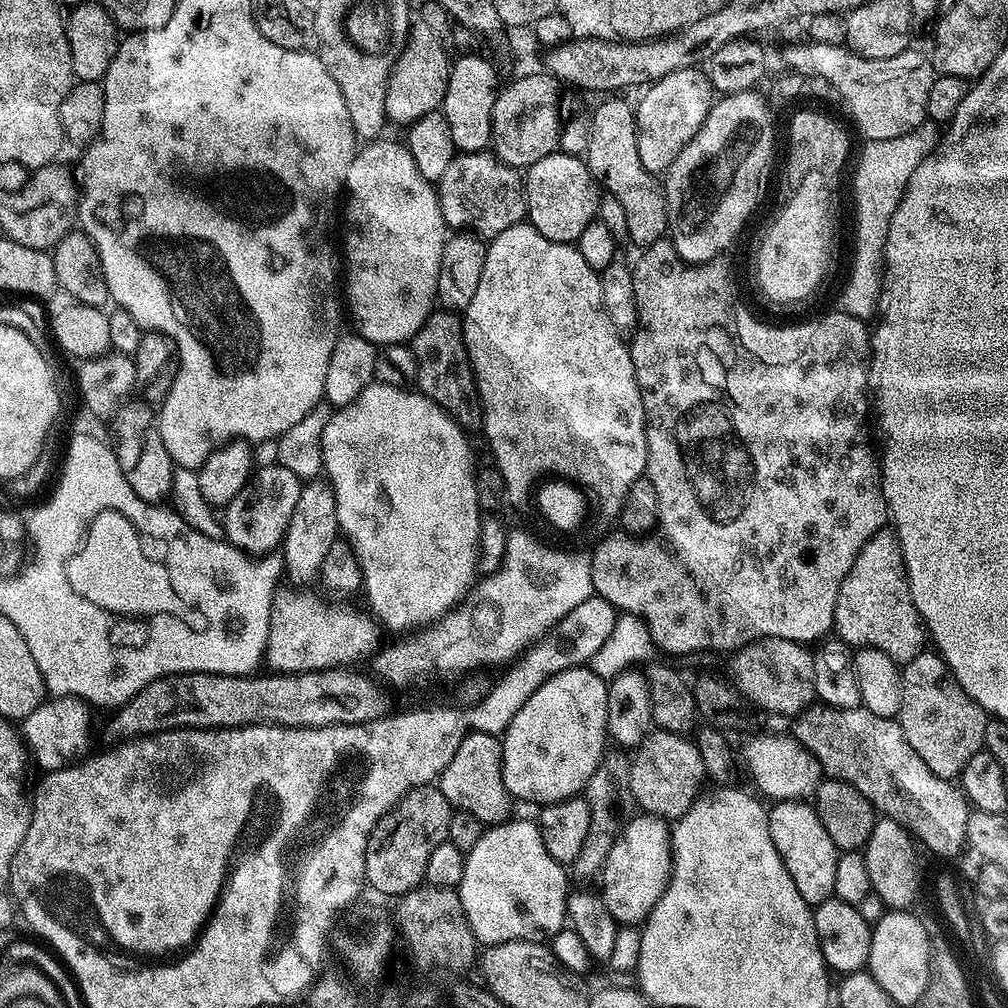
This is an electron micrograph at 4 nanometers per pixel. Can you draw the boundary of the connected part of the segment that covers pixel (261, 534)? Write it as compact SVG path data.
M278 462L271 463L265 468L257 467L249 476L246 486L234 494L222 512L228 543L249 554L263 554L275 549L288 533L290 514L294 514L294 506L298 506L298 494L302 487L300 477L294 474L294 470L286 470L286 466Z

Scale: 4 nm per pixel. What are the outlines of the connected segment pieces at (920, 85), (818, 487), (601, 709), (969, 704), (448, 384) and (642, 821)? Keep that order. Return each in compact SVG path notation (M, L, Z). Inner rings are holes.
M793 43L790 47L787 47L789 53L787 67L793 73L800 73L804 76L835 80L836 87L840 88L845 96L848 96L849 103L852 104L853 111L856 112L856 118L863 125L864 132L868 133L868 135L879 137L896 136L896 133L909 131L912 125L928 116L927 99L934 79L934 69L931 59L925 53L923 56L920 52L909 50L898 54L894 58L864 60L847 46L807 43L796 45Z
M668 238L654 242L648 248L643 249L639 255L640 257L637 258L636 264L633 263L631 265L632 277L634 278L634 298L638 306L638 327L635 332L631 333L630 351L636 377L638 378L638 390L642 394L644 425L646 426L646 475L650 482L654 482L654 494L658 494L658 518L656 519L656 527L643 536L629 536L623 530L616 530L613 536L606 537L596 549L591 549L593 593L597 597L605 599L606 602L612 604L621 613L629 616L639 616L648 629L651 643L653 645L657 644L664 652L673 652L676 656L684 656L687 652L728 652L727 654L732 654L741 648L745 648L753 640L762 640L769 636L782 638L783 640L795 640L796 643L805 646L811 645L811 640L816 640L815 642L823 641L833 631L832 619L834 618L834 606L838 598L838 590L846 578L846 574L850 574L850 566L854 566L854 558L858 558L862 546L866 546L868 539L876 532L881 531L890 520L890 509L886 501L884 501L884 491L880 485L878 452L877 449L876 452L872 449L872 444L868 441L868 416L870 420L870 389L868 387L870 330L863 329L860 324L845 316L832 316L831 319L824 319L821 323L808 324L808 327L800 328L800 332L804 332L802 338L804 340L812 340L812 346L810 346L808 354L802 356L796 364L800 364L800 368L804 368L802 372L810 372L810 374L808 376L796 376L794 364L792 366L787 366L787 364L773 366L764 364L764 362L752 356L750 348L744 344L744 340L742 340L742 336L738 332L738 326L736 326L736 318L730 316L730 283L728 272L725 271L722 261L717 258L708 260L704 264L688 264L676 253L676 247L672 245L671 239Z
M591 667L562 670L548 681L542 682L538 690L526 699L526 704L514 716L514 720L502 735L502 778L506 782L509 796L517 801L529 800L535 806L579 797L590 782L590 774L594 774L606 751L604 740L606 744L607 709L608 684L601 676L594 674Z
M932 650L920 652L903 665L902 706L899 721L906 742L934 774L943 780L955 781L960 772L984 748L989 715L966 690L952 677L952 671L944 657Z
M447 310L432 311L412 337L410 347L416 359L415 387L447 412L461 428L479 429L484 423L484 407L480 405L476 375L472 372L472 363L464 345L461 317Z
M633 815L620 832L602 869L602 895L606 910L617 925L636 924L647 920L650 910L662 898L672 876L672 841L670 828L659 816Z

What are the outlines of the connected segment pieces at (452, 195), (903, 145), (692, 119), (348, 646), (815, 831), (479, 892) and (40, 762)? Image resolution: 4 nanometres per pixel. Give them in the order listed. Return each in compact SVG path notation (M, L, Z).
M488 150L457 154L438 181L438 195L445 225L452 230L467 229L481 238L502 234L502 230L510 230L528 215L521 173Z
M935 124L920 128L919 132L912 133L912 137L872 144L864 153L860 175L857 177L859 253L856 256L852 284L848 284L848 290L844 294L844 304L847 304L848 311L855 312L858 316L877 315L884 279L884 251L886 234L890 230L890 218L894 218L894 210L898 210L898 202L904 197L910 174L914 174L921 162L931 152L935 152L941 135L941 129Z
M687 68L686 70L674 70L674 74L666 74L666 78L656 80L653 84L643 89L644 97L636 109L636 133L638 134L638 154L642 157L642 166L654 174L667 172L669 166L682 154L682 150L698 134L702 122L706 122L706 114L710 114L714 103L714 89L708 81L707 71L700 68Z
M281 587L272 597L270 610L270 626L268 627L268 644L266 647L266 664L276 674L295 674L298 672L320 672L323 668L338 668L355 665L355 660L363 656L371 657L381 647L379 623L367 611L359 612L356 608L344 604L327 604L320 596L310 590L298 590L295 587Z
M803 800L775 801L768 808L768 825L774 850L778 850L790 878L794 878L798 894L802 894L802 898L806 898L806 902L813 906L833 899L840 852L834 842L830 842L830 834L826 834L826 826L822 826L815 807Z
M509 818L505 820L503 824L491 825L491 827L484 831L482 838L478 838L478 846L474 846L474 850L467 852L464 857L464 873L462 874L462 882L460 883L458 891L460 893L462 906L466 910L466 918L470 922L470 930L476 936L477 945L480 946L491 946L494 944L501 944L502 942L510 942L511 940L535 940L540 942L545 938L555 936L566 924L568 894L570 891L570 885L568 885L569 873L566 871L565 865L560 864L554 858L550 858L550 854L542 842L539 823L532 821L531 824L528 820L516 819L517 818Z
M52 696L45 699L44 703L34 710L22 722L22 739L30 753L31 759L45 773L53 772L59 768L65 767L69 762L79 761L81 758L89 755L88 743L92 740L92 712L88 701L79 700L76 696Z

